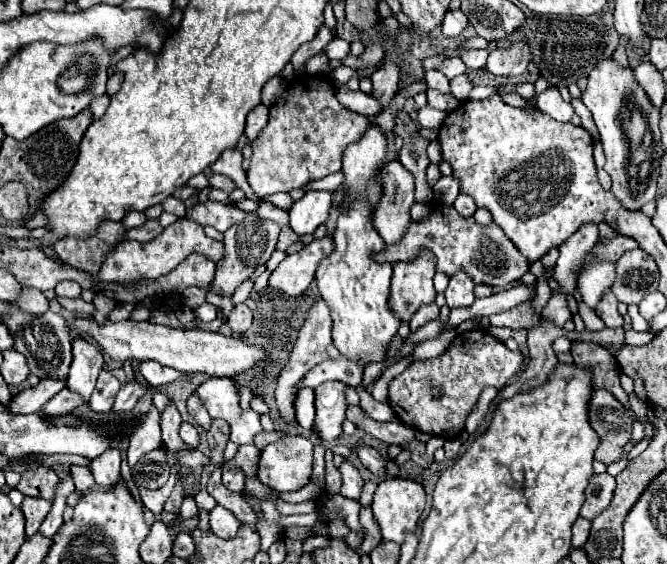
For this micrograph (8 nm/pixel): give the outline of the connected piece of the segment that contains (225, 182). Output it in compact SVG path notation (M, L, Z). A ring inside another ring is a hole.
M205 168L203 174L209 178L209 184L211 184L213 188L219 188L219 190L225 190L225 192L229 192L229 190L235 188L235 184L233 184L227 176L223 176L223 174L215 174L211 168Z

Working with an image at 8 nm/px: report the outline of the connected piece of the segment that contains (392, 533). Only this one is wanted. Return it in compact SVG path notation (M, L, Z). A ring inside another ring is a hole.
M387 478L373 494L373 514L383 540L403 544L405 530L415 530L425 508L425 488L415 480Z

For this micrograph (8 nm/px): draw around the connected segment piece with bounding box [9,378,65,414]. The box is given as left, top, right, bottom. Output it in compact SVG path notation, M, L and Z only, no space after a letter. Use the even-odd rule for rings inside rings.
M43 378L37 386L31 386L19 394L13 396L9 410L13 414L33 414L33 412L41 412L41 406L53 398L53 394L61 392L65 388L65 382L61 380L53 380L53 378Z

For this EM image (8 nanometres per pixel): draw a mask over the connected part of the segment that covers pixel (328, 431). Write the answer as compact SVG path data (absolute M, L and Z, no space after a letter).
M325 382L315 388L315 426L317 434L323 442L331 442L341 436L341 426L345 422L345 410L347 410L347 400L345 400L345 390L349 386L341 382Z

